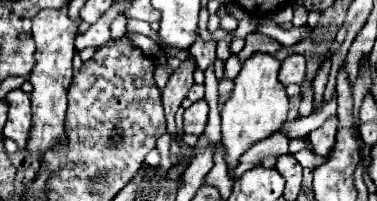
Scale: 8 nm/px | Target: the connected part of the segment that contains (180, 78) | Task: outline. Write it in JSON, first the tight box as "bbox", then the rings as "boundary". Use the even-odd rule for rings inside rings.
{"bbox":[162,62,194,142],"boundary":[[[182,62],[180,68],[176,68],[176,72],[170,76],[166,88],[162,90],[162,106],[164,106],[164,112],[166,112],[166,132],[176,138],[178,142],[182,142],[182,138],[178,136],[178,128],[174,124],[174,114],[176,110],[180,108],[182,100],[186,98],[188,94],[188,88],[194,84],[194,78],[192,78],[192,72],[194,72],[194,62]]]}

